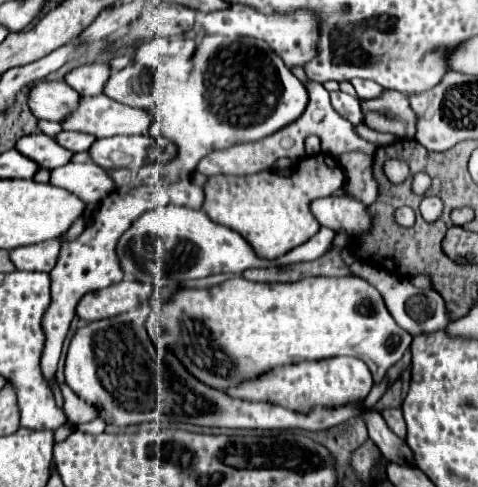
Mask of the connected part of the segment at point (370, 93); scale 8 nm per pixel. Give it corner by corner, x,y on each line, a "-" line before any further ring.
355,78
355,80
351,80
351,84
355,86
359,100
373,100
373,98
377,98
377,96
383,94
383,88
377,82
371,82
371,80

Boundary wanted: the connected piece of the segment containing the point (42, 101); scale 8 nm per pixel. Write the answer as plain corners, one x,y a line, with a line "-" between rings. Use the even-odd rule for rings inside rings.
39,82
29,94
29,108
39,120
63,122
75,112
81,96
65,82

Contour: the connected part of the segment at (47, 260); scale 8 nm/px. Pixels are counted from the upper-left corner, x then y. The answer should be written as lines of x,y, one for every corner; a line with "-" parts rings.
47,240
41,244
11,250
11,260
17,266
17,270
51,272
59,260
59,250
61,250
59,240

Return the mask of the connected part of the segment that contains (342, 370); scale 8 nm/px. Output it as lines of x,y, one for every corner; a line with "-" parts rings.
341,356
341,358
327,358
319,362
301,362
285,368
275,368
265,376
259,376
257,380
245,382
239,388
231,388
227,394
241,400
271,402
271,404
281,404
283,408
289,408
295,412
307,412
317,404
339,406
353,400
361,400
369,394
371,386
373,386
371,372
367,364
359,358

